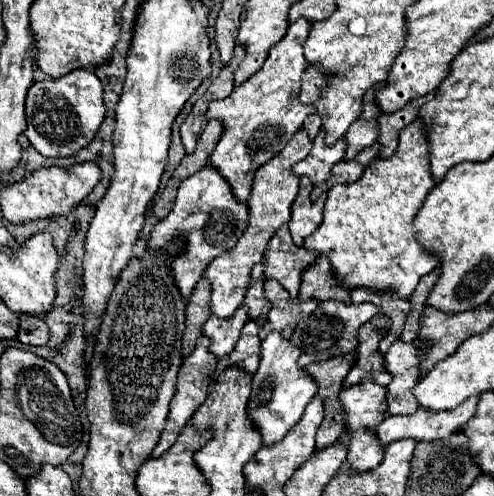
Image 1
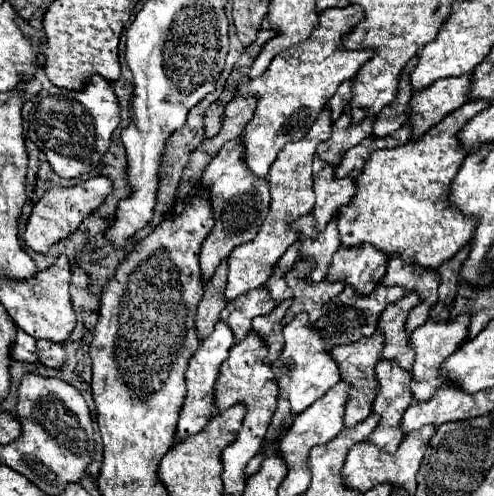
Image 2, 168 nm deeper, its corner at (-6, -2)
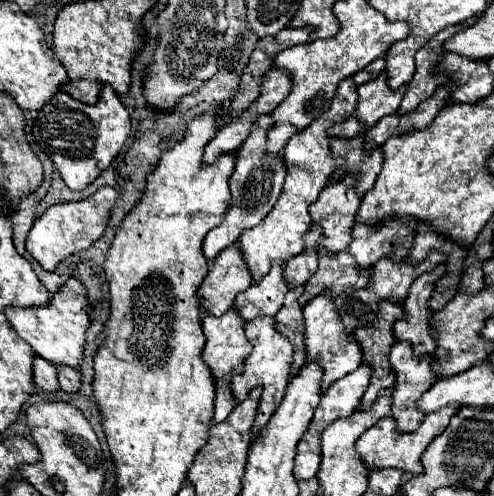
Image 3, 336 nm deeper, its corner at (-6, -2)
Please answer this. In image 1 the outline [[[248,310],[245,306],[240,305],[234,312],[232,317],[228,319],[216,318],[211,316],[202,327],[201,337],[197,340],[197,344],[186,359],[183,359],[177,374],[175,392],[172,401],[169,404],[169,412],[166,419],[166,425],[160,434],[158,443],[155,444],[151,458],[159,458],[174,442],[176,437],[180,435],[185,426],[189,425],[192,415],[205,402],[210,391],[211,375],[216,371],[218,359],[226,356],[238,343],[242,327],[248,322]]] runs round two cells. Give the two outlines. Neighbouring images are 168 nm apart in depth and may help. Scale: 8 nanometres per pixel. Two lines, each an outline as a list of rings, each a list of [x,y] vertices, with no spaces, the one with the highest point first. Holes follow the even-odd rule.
[[[240,305],[228,319],[210,315],[202,327],[201,337],[209,340],[209,350],[216,359],[226,356],[236,347],[242,327],[248,319],[248,310],[243,305]]]
[[[200,337],[197,344],[186,359],[183,359],[177,374],[177,381],[175,385],[175,392],[172,401],[169,404],[169,412],[166,419],[166,425],[160,434],[158,443],[155,444],[154,451],[152,451],[151,458],[159,458],[174,442],[176,437],[180,435],[185,426],[189,425],[189,420],[192,415],[205,402],[210,391],[211,375],[216,371],[218,359],[209,350],[209,340]]]

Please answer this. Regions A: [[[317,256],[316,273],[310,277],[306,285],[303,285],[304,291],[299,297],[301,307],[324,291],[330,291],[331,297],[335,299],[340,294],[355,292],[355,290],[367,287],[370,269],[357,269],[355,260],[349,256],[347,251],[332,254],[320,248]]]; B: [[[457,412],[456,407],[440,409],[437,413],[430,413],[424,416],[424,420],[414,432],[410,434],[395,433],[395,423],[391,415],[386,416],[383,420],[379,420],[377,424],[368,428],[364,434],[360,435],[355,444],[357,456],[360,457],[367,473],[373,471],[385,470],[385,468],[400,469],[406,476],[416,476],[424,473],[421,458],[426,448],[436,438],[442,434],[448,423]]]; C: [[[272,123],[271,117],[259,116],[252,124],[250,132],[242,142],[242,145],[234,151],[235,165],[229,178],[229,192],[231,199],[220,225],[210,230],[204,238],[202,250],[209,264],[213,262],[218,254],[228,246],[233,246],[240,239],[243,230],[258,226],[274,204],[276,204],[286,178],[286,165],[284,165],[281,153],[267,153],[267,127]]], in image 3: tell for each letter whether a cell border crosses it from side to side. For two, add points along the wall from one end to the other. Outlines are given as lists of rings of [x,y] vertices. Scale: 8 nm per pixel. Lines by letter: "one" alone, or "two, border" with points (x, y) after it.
A: one
B: one
C: one

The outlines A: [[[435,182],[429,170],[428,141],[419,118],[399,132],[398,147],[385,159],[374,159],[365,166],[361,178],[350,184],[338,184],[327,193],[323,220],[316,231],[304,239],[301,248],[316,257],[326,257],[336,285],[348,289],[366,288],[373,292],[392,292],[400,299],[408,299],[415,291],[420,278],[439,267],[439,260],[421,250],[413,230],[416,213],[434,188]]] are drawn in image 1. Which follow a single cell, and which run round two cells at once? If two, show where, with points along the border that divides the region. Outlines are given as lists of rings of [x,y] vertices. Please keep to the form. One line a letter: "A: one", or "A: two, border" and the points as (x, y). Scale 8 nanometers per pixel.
A: one

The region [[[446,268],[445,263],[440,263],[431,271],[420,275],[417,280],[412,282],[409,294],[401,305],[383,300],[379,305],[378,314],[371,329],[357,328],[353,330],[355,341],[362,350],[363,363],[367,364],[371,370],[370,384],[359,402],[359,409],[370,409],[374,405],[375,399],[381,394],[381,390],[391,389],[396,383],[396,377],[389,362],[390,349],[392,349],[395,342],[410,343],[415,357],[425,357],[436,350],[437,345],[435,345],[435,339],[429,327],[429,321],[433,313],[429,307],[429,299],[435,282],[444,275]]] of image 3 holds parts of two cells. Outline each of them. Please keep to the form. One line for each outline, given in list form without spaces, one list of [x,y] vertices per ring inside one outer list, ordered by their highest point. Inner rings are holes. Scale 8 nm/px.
[[[440,263],[412,282],[407,298],[401,304],[403,317],[394,324],[395,342],[410,343],[415,357],[425,357],[436,350],[437,345],[429,327],[433,313],[429,307],[429,299],[435,282],[444,275],[446,268],[445,263]]]
[[[383,300],[379,305],[377,317],[375,317],[374,326],[371,329],[357,328],[353,330],[353,335],[357,344],[359,344],[362,354],[363,363],[367,364],[371,370],[370,384],[367,386],[366,392],[359,402],[359,409],[367,410],[374,405],[375,399],[381,394],[381,390],[391,389],[396,383],[396,377],[391,370],[389,362],[389,353],[392,345],[395,343],[393,336],[393,327],[398,319],[403,317],[403,308],[401,305],[393,304],[393,302]]]

